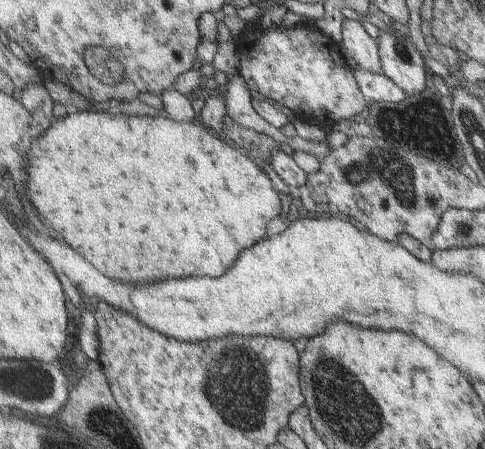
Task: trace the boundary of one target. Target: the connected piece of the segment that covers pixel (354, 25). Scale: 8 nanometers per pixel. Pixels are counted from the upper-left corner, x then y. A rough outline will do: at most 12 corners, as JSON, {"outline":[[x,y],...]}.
{"outline":[[344,19],[345,51],[356,66],[382,73],[376,40],[361,22]]}

